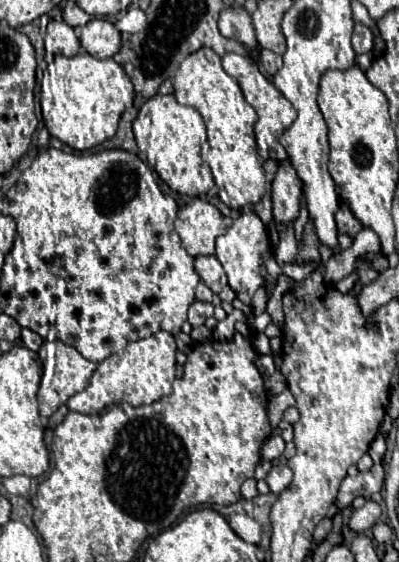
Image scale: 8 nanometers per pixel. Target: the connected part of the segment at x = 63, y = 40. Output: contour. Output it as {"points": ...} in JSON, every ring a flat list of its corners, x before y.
{"points":[[55,19,49,21,47,25,44,48,51,55,65,55,65,57,75,57,81,51,81,45,73,27,67,25,65,21,55,21]]}

